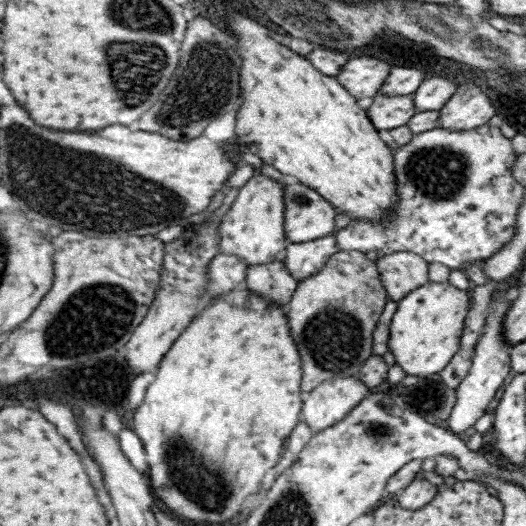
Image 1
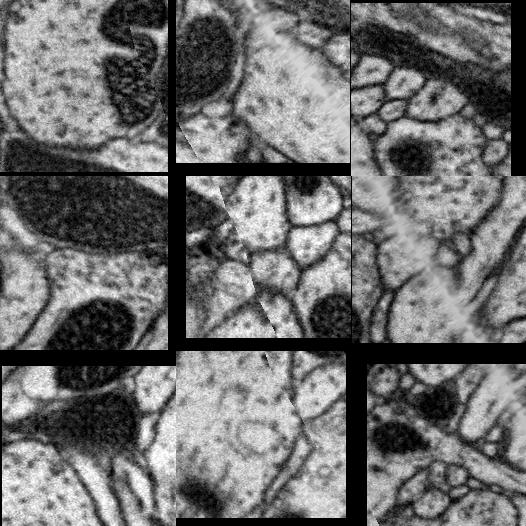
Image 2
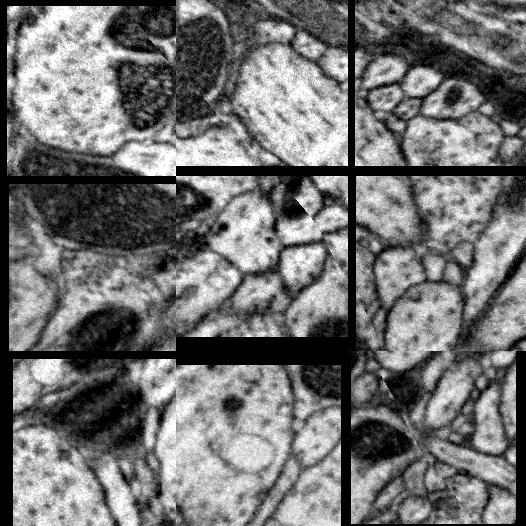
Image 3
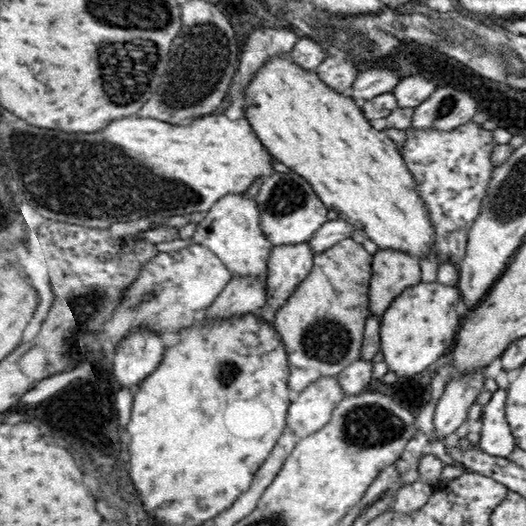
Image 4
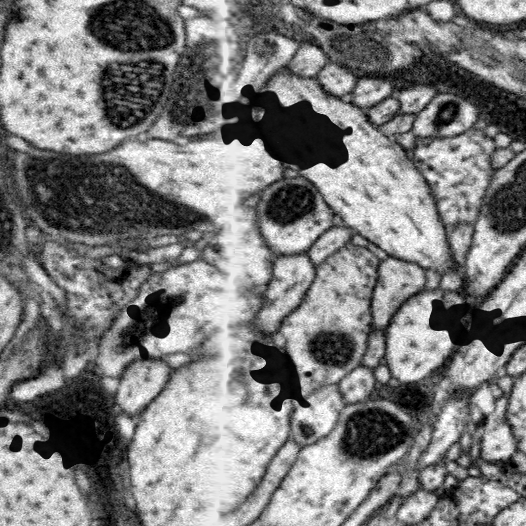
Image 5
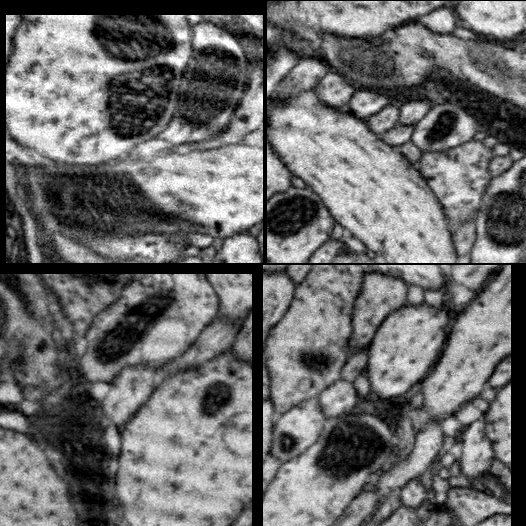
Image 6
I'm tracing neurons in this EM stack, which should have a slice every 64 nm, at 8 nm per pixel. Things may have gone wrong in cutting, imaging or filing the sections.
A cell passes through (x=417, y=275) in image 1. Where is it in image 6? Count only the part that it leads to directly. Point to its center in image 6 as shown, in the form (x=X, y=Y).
(x=382, y=295)

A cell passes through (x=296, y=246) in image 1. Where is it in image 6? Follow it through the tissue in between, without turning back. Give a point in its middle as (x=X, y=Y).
(x=275, y=293)

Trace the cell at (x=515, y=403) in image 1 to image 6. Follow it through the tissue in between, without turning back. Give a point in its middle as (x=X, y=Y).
(x=479, y=455)

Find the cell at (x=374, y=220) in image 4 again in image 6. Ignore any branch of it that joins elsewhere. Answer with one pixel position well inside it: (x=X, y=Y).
(x=378, y=195)

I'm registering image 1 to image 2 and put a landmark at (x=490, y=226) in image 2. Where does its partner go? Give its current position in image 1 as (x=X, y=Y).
(x=498, y=251)

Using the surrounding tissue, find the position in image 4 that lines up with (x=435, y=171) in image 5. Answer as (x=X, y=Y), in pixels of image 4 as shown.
(x=429, y=168)

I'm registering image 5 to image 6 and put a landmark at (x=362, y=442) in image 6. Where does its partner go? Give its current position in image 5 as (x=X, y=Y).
(x=378, y=432)

